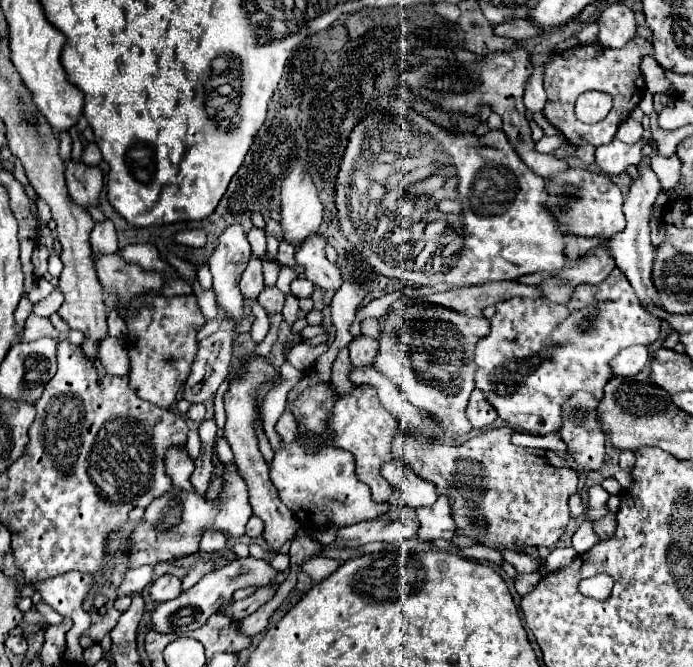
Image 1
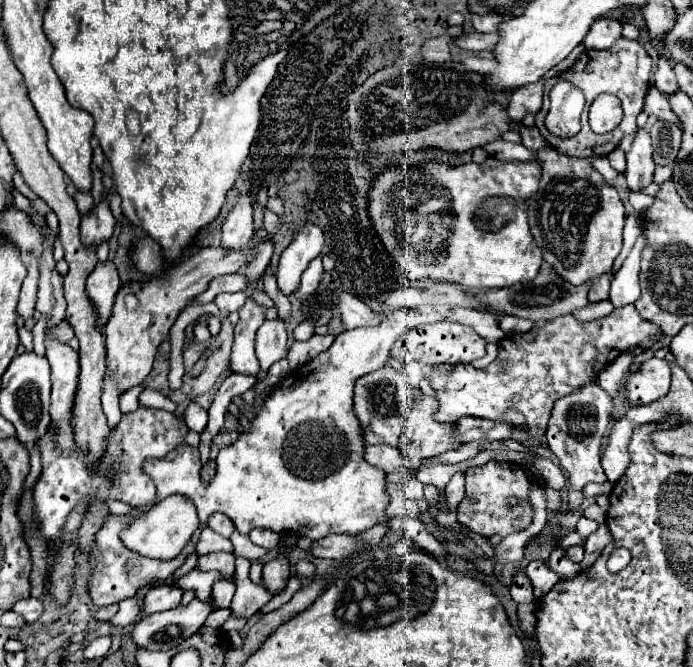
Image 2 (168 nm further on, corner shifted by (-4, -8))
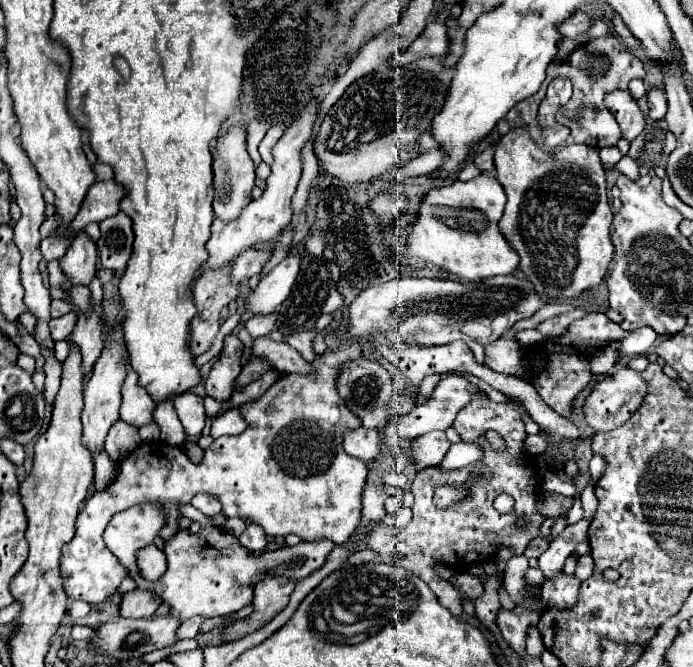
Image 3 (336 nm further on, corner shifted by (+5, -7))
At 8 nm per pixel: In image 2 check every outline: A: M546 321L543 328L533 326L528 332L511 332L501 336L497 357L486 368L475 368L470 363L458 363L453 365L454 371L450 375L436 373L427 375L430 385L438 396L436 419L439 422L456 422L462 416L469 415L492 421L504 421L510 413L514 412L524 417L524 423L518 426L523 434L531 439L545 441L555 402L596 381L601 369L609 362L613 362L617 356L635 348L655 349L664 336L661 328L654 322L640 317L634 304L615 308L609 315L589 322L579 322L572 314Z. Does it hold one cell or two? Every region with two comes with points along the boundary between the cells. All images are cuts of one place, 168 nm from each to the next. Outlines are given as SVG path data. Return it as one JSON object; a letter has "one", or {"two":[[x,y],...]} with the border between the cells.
{"A":"one"}

